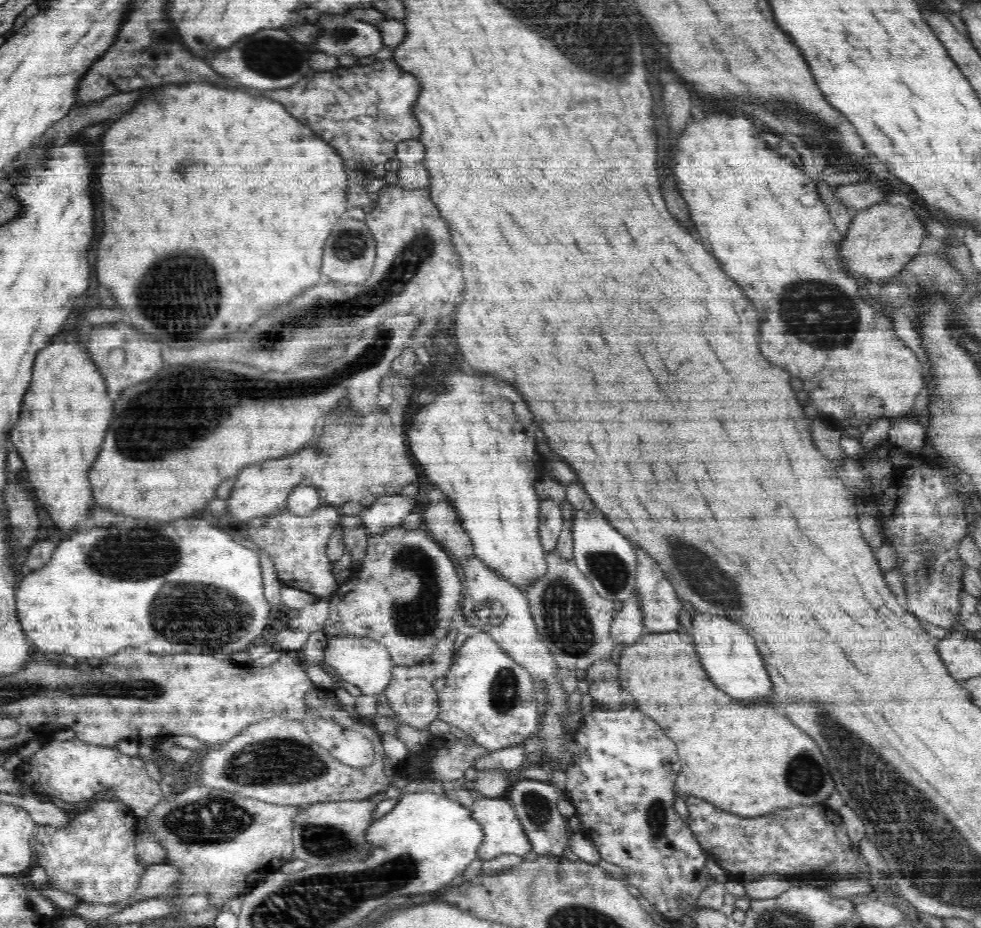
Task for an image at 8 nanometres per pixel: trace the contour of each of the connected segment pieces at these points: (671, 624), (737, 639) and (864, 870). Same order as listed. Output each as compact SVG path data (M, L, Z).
M638 546L634 548L638 556L635 598L639 602L644 630L647 633L683 630L678 621L682 603L673 583L664 578L658 564L654 564L646 552L638 552Z
M697 613L693 616L690 633L694 644L698 644L698 656L702 656L702 666L706 668L710 680L714 680L714 684L722 692L744 702L752 702L754 698L766 698L772 694L772 684L764 668L762 656L758 654L754 640L750 640L750 634L744 628L738 628L738 624L726 620L724 616Z
M691 795L684 796L684 800L689 812L687 825L705 853L728 874L740 874L744 879L743 883L760 880L762 877L767 877L768 874L770 876L780 874L780 878L781 876L794 876L800 870L802 872L822 870L822 876L830 877L832 882L848 880L852 878L852 875L857 876L860 880L867 882L869 880L869 864L860 851L855 852L852 849L845 824L842 824L840 815L830 809L827 804L796 806L790 810L780 808L780 810L767 813L770 816L744 817L738 816L737 813L726 812L709 801Z

